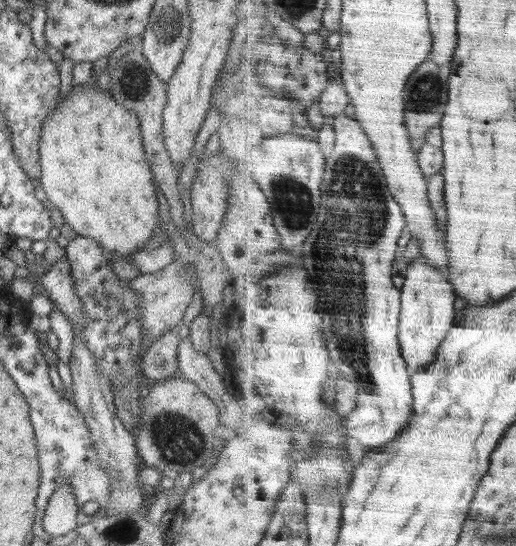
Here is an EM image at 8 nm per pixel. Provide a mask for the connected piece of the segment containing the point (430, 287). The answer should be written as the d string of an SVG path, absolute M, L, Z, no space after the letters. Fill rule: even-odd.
M425 256L416 258L409 266L407 280L401 286L400 342L409 372L413 376L437 360L443 342L457 322L456 289L450 278L435 266L429 265L429 261Z

